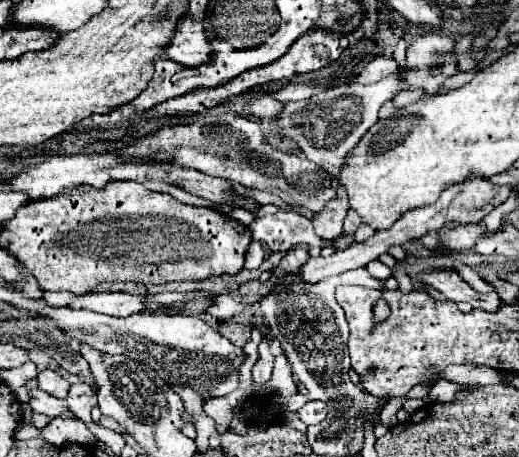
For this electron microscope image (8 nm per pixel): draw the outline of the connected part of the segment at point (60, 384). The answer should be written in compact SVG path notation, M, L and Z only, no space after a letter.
M41 371L37 375L37 381L39 381L39 387L43 391L49 391L53 397L65 397L67 391L69 391L70 383L67 383L59 373L55 371Z

